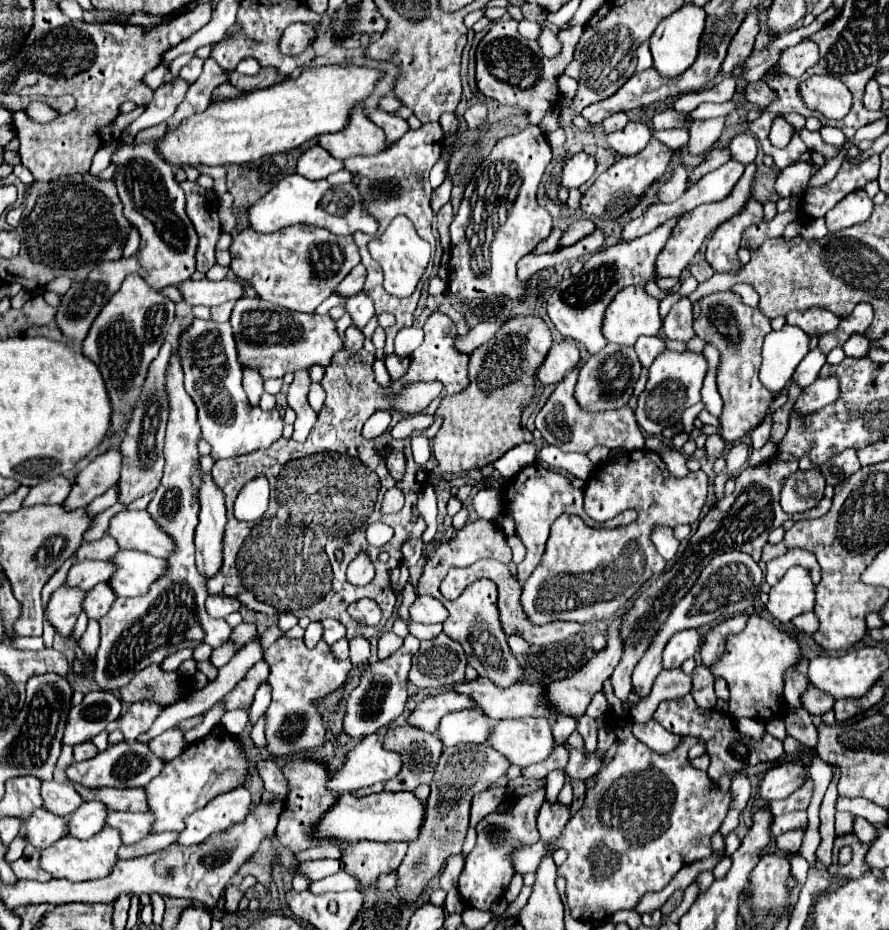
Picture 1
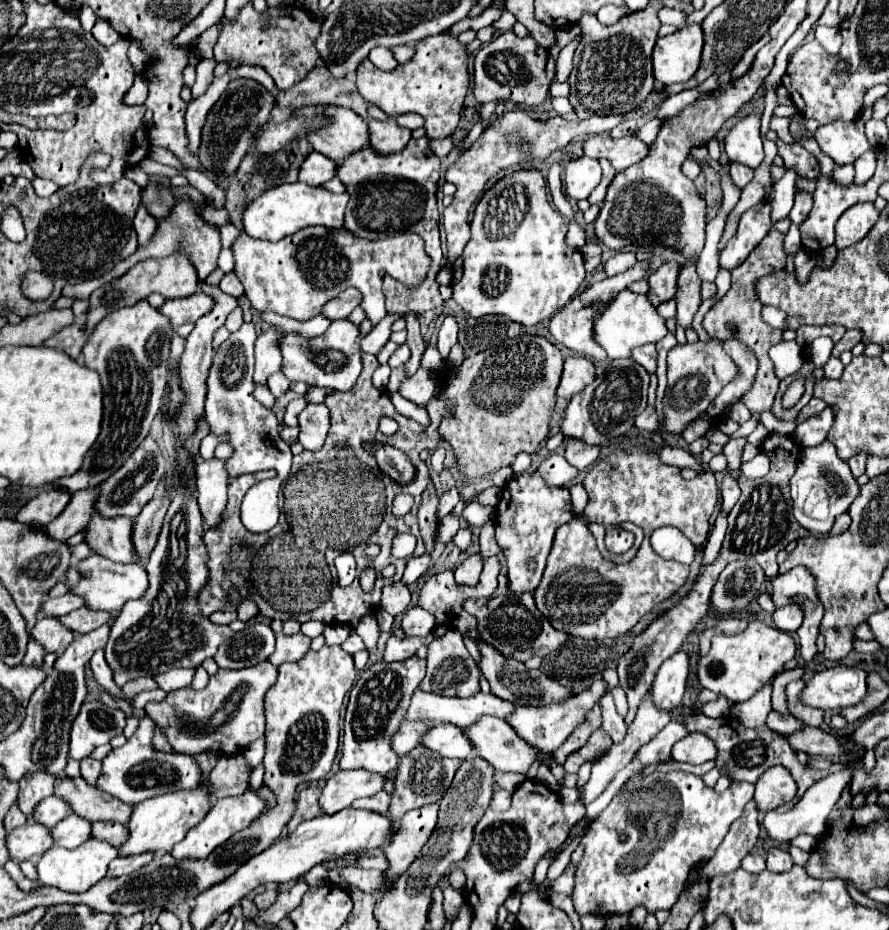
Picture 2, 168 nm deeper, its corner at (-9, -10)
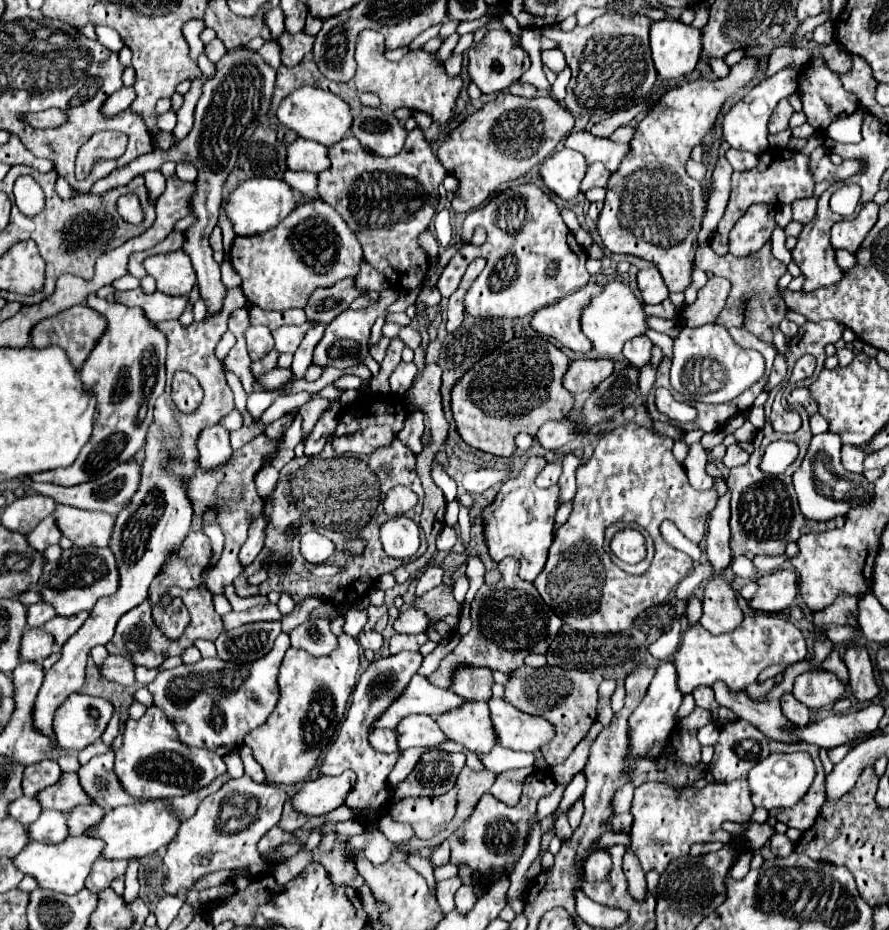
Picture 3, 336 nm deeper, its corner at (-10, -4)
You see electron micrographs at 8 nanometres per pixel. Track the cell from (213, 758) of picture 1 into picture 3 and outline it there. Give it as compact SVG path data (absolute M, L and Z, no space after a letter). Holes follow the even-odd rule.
M149 800L145 804L131 804L131 806L119 806L109 810L95 828L87 830L87 836L101 838L105 842L103 858L107 860L131 860L131 858L143 858L153 852L157 852L161 846L167 846L177 830L179 830L179 818L169 810L167 800Z

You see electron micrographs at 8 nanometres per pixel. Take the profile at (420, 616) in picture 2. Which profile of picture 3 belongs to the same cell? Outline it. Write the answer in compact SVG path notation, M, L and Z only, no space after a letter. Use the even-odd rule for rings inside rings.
M409 608L401 612L393 624L397 634L419 634L419 632L425 632L427 626L429 626L427 614L417 608Z

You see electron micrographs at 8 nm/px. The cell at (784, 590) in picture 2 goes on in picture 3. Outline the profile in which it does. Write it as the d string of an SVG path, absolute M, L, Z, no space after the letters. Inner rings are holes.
M777 570L773 574L765 574L757 580L759 588L747 606L753 610L761 610L767 614L781 612L795 602L797 594L797 574L793 570Z

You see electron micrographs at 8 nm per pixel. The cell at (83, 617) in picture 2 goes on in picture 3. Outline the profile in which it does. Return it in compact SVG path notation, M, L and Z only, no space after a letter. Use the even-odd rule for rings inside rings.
M79 612L75 616L67 616L67 618L51 618L43 628L45 632L49 632L55 638L57 646L63 646L79 628L81 624L87 620L87 612Z

